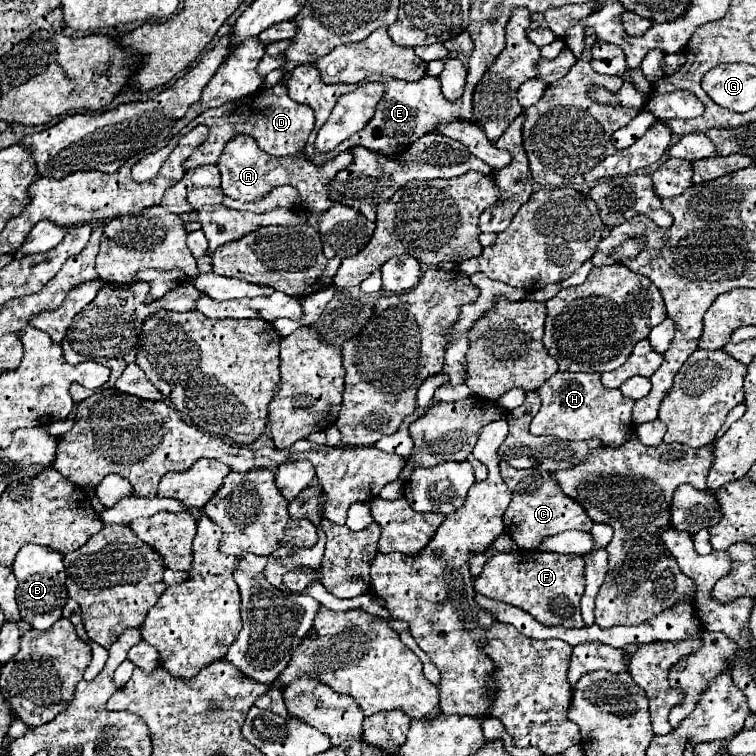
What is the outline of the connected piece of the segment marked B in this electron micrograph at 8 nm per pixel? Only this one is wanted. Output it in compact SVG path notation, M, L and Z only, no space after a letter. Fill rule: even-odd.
M25 545L13 563L13 573L17 577L17 603L23 621L31 627L47 631L57 619L61 619L63 603L67 601L65 589L65 565L61 553L43 545Z

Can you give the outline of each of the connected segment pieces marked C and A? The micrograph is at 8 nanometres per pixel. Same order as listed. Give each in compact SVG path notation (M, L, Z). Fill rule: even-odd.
M505 461L499 463L499 469L501 469L503 481L507 483L507 487L513 493L513 499L503 515L505 533L521 549L535 549L535 547L539 547L543 537L557 535L557 533L563 533L569 529L587 531L587 533L591 531L593 521L587 517L585 509L561 493L559 485L555 483L551 473L539 471L539 469L513 469Z
M237 135L233 141L227 143L221 159L219 159L219 169L221 169L221 189L227 197L233 197L237 201L259 201L263 195L273 191L277 185L291 185L299 191L303 205L313 211L313 213L323 213L327 211L333 201L327 195L325 183L327 179L335 177L337 171L349 167L353 161L353 155L349 151L339 153L335 159L327 161L325 165L313 165L305 155L289 155L289 157L271 157L263 153L257 145L255 139L249 135Z

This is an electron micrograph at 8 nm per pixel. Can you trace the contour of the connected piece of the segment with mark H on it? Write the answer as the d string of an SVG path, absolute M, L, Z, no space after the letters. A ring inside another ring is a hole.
M555 373L537 391L543 405L531 421L533 435L553 435L571 441L599 437L603 445L613 447L627 441L627 431L633 427L631 409L635 401L623 397L619 389L603 387L599 373Z

